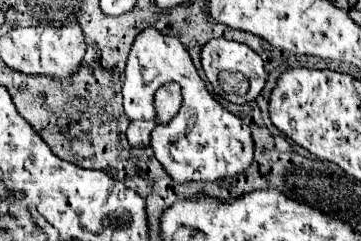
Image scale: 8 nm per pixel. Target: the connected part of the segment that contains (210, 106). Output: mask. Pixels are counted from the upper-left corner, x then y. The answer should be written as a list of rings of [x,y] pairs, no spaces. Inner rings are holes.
[[[146,28],[138,34],[126,62],[126,80],[122,86],[126,116],[130,120],[152,120],[156,116],[152,104],[154,92],[166,82],[180,84],[184,96],[182,108],[174,120],[166,126],[156,126],[150,136],[150,146],[166,174],[178,184],[192,180],[218,182],[222,178],[234,178],[242,174],[254,158],[254,140],[248,124],[226,110],[208,92],[204,80],[192,64],[188,50],[178,38],[164,36],[154,28]]]

